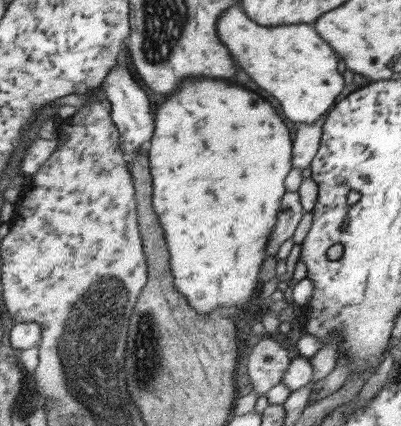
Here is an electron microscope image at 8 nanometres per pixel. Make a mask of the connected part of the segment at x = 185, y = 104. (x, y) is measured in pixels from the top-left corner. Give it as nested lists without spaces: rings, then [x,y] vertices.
[[[186,79],[176,93],[172,93],[170,97],[163,97],[162,107],[156,109],[154,114],[154,135],[152,135],[150,143],[147,146],[149,157],[149,168],[154,181],[154,211],[160,220],[164,235],[166,235],[165,243],[169,249],[169,264],[173,273],[176,289],[188,297],[190,305],[198,311],[198,314],[210,315],[210,311],[222,310],[226,313],[236,310],[234,307],[244,307],[252,301],[252,295],[256,293],[258,287],[258,274],[260,265],[266,260],[265,247],[271,234],[272,228],[276,221],[277,211],[280,209],[280,200],[287,192],[285,188],[285,179],[288,172],[293,168],[292,150],[293,142],[288,132],[288,126],[282,121],[282,117],[278,115],[276,108],[272,107],[264,97],[260,97],[258,93],[244,89],[240,85],[234,85],[232,81],[218,81],[218,79]]]

